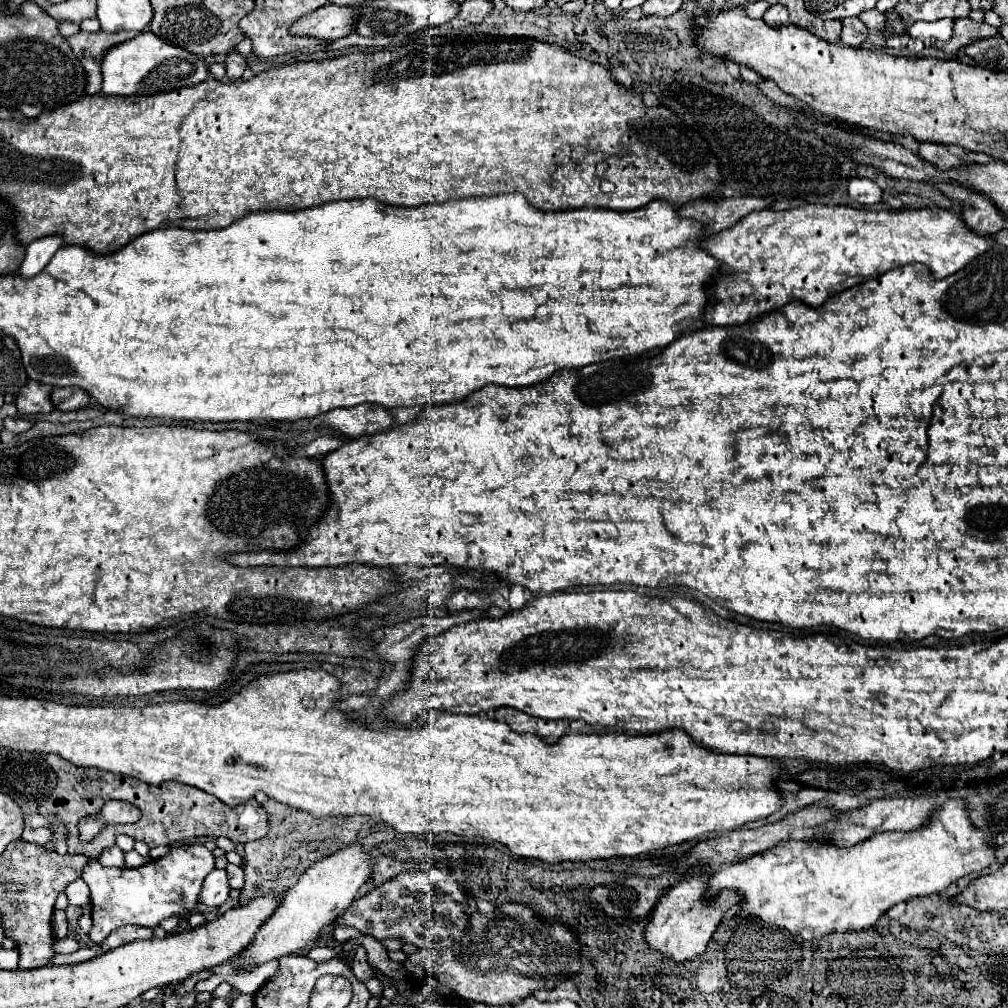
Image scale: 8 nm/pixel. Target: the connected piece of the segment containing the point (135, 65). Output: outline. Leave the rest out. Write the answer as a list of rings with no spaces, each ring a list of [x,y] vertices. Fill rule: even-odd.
[[[149,30],[109,48],[101,60],[101,74],[101,94],[107,96],[153,96],[185,86],[195,86],[209,78],[203,58],[163,42]]]

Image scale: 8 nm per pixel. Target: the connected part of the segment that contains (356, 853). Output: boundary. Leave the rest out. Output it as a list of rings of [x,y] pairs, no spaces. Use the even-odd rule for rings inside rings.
[[[347,846],[331,854],[329,858],[315,862],[309,870],[305,870],[299,882],[285,892],[275,912],[255,932],[253,942],[239,954],[239,968],[255,968],[265,962],[295,954],[307,946],[313,946],[319,932],[327,924],[331,924],[345,908],[351,906],[357,890],[369,880],[371,872],[373,864],[369,860],[369,854],[363,852],[359,846]]]

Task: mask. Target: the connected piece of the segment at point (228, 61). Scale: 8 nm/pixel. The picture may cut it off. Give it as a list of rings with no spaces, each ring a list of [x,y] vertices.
[[[229,52],[227,58],[225,58],[225,70],[227,70],[227,72],[225,72],[225,78],[237,80],[237,78],[241,78],[243,72],[247,70],[247,62],[245,62],[245,58],[243,58],[241,54]]]

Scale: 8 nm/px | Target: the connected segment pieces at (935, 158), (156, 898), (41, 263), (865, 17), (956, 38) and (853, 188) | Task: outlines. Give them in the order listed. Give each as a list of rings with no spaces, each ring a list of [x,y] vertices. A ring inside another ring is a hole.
[[[917,140],[917,144],[919,144],[919,156],[929,160],[933,166],[937,166],[937,170],[949,170],[949,168],[963,166],[963,162],[959,158],[955,158],[945,144],[921,142],[921,140]]]
[[[189,844],[187,848],[175,846],[167,856],[151,860],[139,868],[105,868],[97,860],[91,860],[81,874],[91,890],[93,926],[89,938],[95,944],[101,944],[113,930],[127,924],[155,928],[161,920],[173,914],[185,918],[197,908],[201,882],[213,868],[215,858],[203,844]]]
[[[57,234],[45,236],[41,240],[33,240],[27,246],[25,260],[23,260],[21,268],[19,268],[19,274],[23,278],[37,276],[47,266],[47,262],[53,258],[53,254],[59,250],[59,246],[63,246],[63,238],[57,236]]]
[[[879,10],[863,12],[863,14],[859,16],[859,20],[861,20],[867,28],[871,28],[871,30],[883,30],[883,28],[885,28],[885,18],[883,18],[883,14],[881,14]]]
[[[969,18],[955,20],[953,30],[955,30],[955,34],[949,42],[935,42],[935,46],[945,52],[957,52],[957,50],[965,48],[969,42],[975,42],[977,38],[987,38],[991,34],[997,34],[995,26],[989,26],[985,22],[973,22]]]
[[[849,178],[847,192],[855,202],[859,202],[863,206],[881,202],[881,188],[869,178]]]

